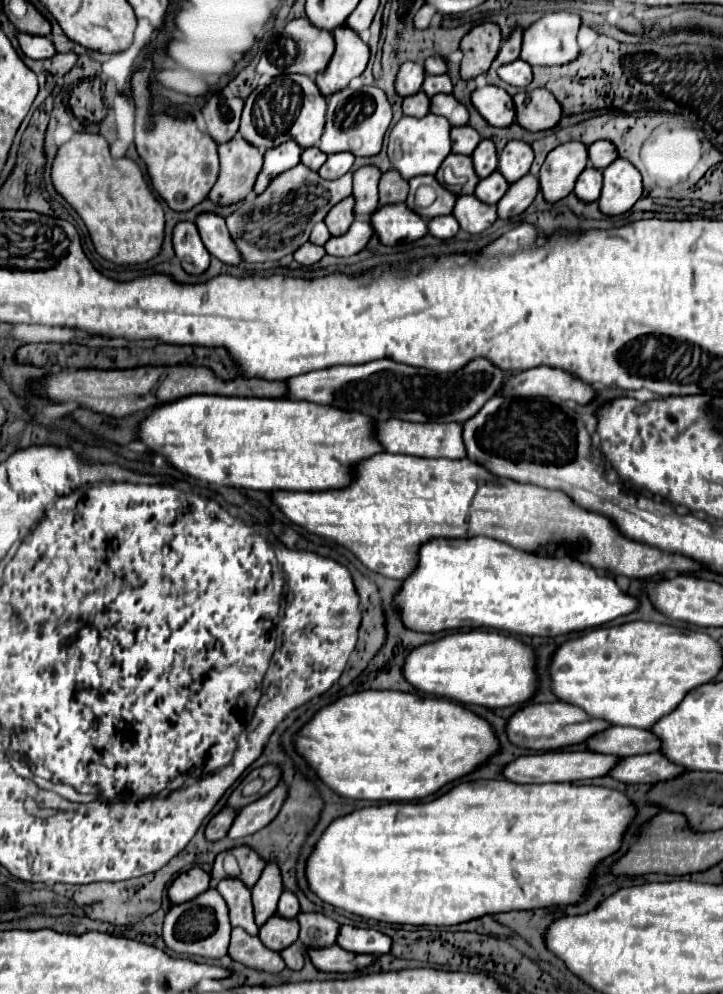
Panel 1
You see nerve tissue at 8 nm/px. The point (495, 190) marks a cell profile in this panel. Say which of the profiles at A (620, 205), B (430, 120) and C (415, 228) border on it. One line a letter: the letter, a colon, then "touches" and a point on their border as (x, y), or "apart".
A: apart
B: apart
C: apart

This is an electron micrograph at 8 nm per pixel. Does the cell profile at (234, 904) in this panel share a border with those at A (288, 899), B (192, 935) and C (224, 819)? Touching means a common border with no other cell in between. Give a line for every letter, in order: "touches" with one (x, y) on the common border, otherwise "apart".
A: apart
B: touches (225, 903)
C: apart

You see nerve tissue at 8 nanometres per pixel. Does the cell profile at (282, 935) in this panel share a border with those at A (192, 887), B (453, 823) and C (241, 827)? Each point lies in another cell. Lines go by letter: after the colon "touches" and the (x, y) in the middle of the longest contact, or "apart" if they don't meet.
A: apart
B: apart
C: apart

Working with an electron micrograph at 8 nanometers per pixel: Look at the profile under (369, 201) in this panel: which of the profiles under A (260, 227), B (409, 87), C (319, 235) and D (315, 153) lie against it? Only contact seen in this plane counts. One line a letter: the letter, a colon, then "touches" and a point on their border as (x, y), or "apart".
A: touches (352, 182)
B: apart
C: apart
D: apart

